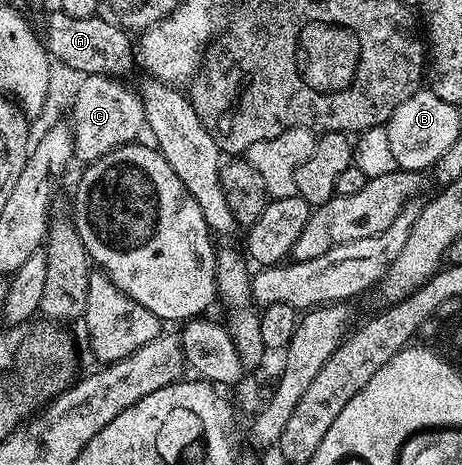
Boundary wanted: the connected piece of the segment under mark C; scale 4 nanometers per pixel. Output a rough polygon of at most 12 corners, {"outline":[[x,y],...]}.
{"outline":[[92,73],[74,93],[74,157],[89,163],[146,129],[141,96]]}

